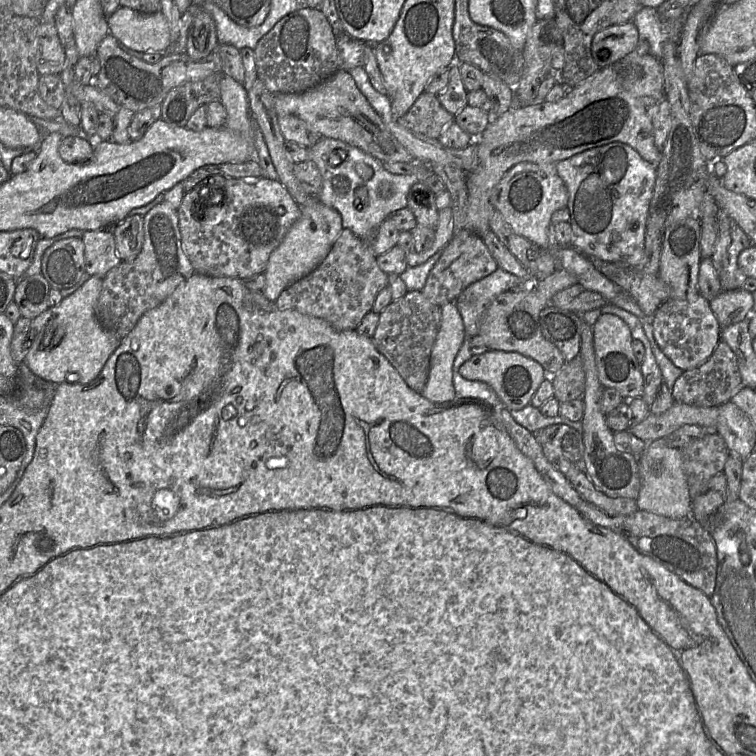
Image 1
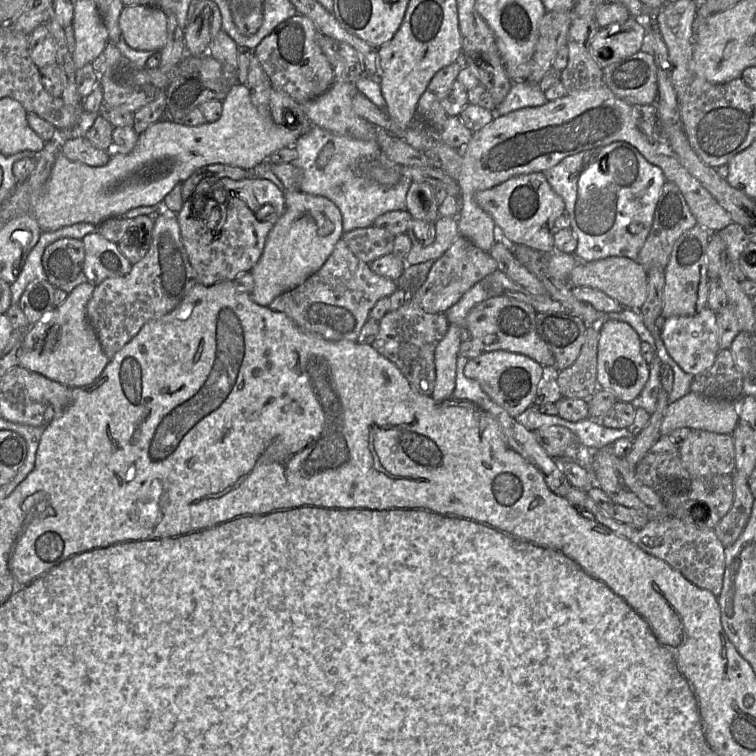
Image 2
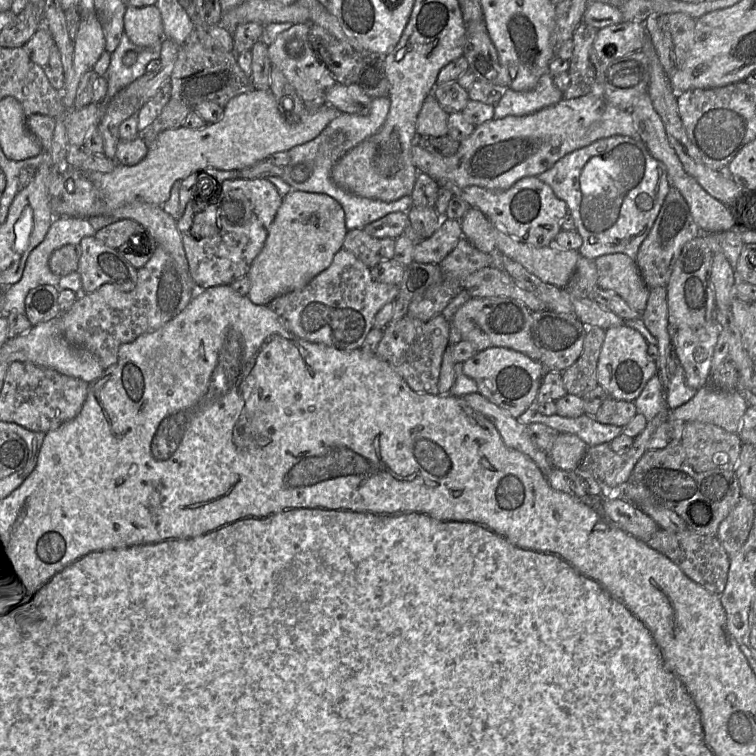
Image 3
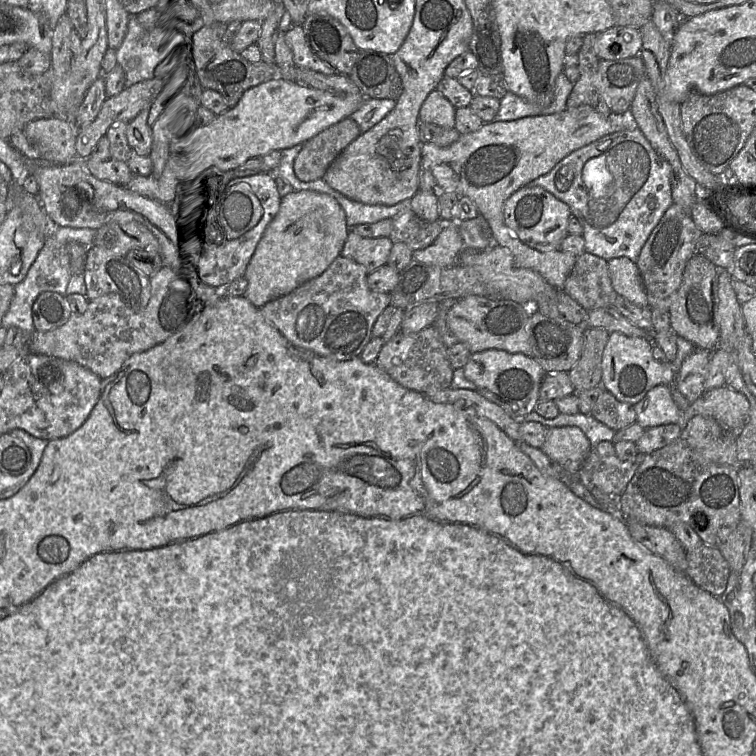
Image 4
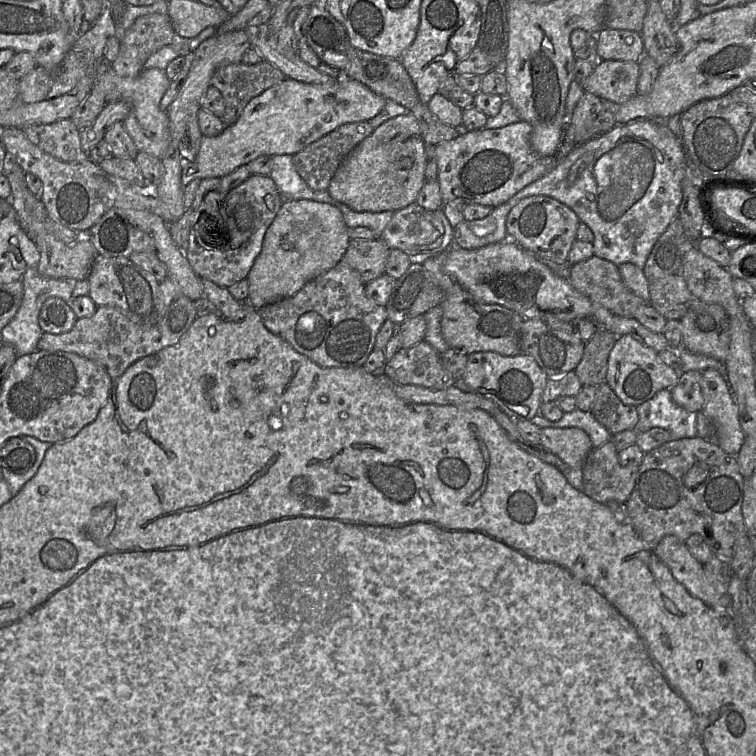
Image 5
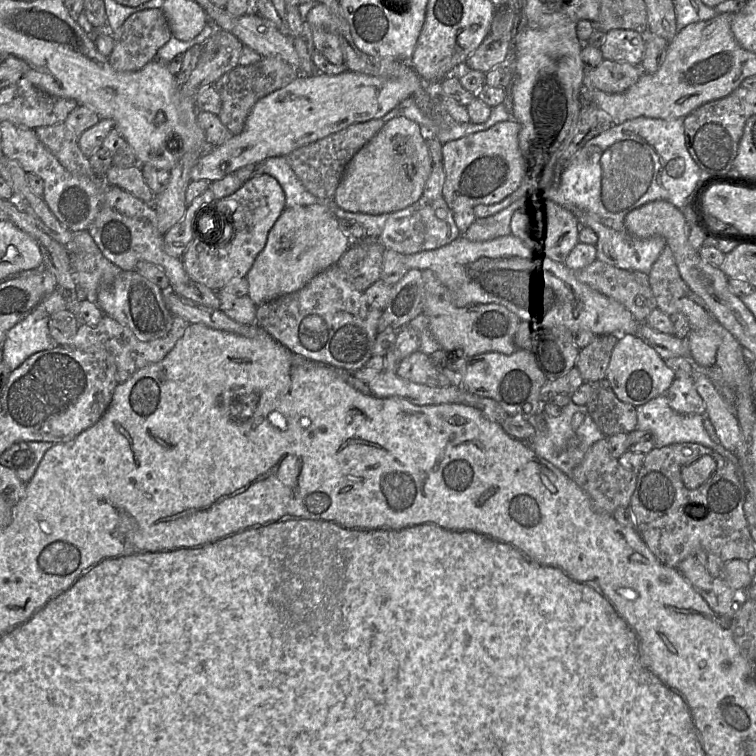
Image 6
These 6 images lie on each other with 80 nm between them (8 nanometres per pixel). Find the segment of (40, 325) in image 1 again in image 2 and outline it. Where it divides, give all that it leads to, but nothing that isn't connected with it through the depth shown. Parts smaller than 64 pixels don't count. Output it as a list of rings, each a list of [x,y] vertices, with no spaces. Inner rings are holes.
[[[87,281],[77,286],[45,320],[28,328],[18,350],[19,366],[69,388],[90,385],[100,376],[110,359],[86,316],[86,305],[94,290],[95,286]]]

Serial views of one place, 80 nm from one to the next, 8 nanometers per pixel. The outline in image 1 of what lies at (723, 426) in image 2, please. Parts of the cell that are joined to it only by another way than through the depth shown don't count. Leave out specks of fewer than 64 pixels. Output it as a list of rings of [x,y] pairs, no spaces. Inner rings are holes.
[[[674,402],[664,413],[649,414],[639,424],[629,427],[629,432],[645,443],[665,438],[684,425],[707,428],[708,434],[716,432],[719,406],[701,407]]]

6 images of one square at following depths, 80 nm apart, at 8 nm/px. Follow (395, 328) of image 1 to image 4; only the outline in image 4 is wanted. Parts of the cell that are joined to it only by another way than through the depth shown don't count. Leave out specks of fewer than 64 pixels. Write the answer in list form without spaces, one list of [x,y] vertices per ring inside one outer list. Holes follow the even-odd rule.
[[[431,325],[416,333],[397,333],[383,344],[374,364],[401,386],[425,396],[432,395],[452,386],[454,370],[450,365],[447,350],[439,332]]]

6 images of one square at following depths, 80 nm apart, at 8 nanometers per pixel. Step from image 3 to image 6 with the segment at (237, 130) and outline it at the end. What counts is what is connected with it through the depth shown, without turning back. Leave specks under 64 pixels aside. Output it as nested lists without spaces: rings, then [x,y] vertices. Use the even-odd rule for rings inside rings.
[[[411,66],[409,72],[398,78],[353,71],[338,75],[299,75],[287,86],[261,98],[252,108],[240,134],[205,152],[191,169],[191,182],[207,180],[212,183],[246,165],[264,162],[272,157],[286,157],[294,150],[352,124],[381,119],[403,100],[411,98],[417,91],[426,90],[427,85]]]

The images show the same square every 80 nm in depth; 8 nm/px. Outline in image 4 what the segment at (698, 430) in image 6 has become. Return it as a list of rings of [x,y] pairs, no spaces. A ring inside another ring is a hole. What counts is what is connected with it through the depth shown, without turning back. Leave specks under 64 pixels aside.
[[[669,385],[651,388],[634,407],[636,422],[645,429],[664,424],[678,424],[683,427],[686,422],[685,413],[674,402]]]

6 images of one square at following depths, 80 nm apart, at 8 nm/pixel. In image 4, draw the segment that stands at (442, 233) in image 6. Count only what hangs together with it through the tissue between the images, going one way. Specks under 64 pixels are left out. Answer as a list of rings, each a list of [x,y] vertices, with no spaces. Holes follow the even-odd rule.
[[[410,207],[391,219],[393,219],[393,228],[389,239],[393,243],[405,243],[413,252],[430,246],[446,224],[442,219],[434,222],[422,220]]]

